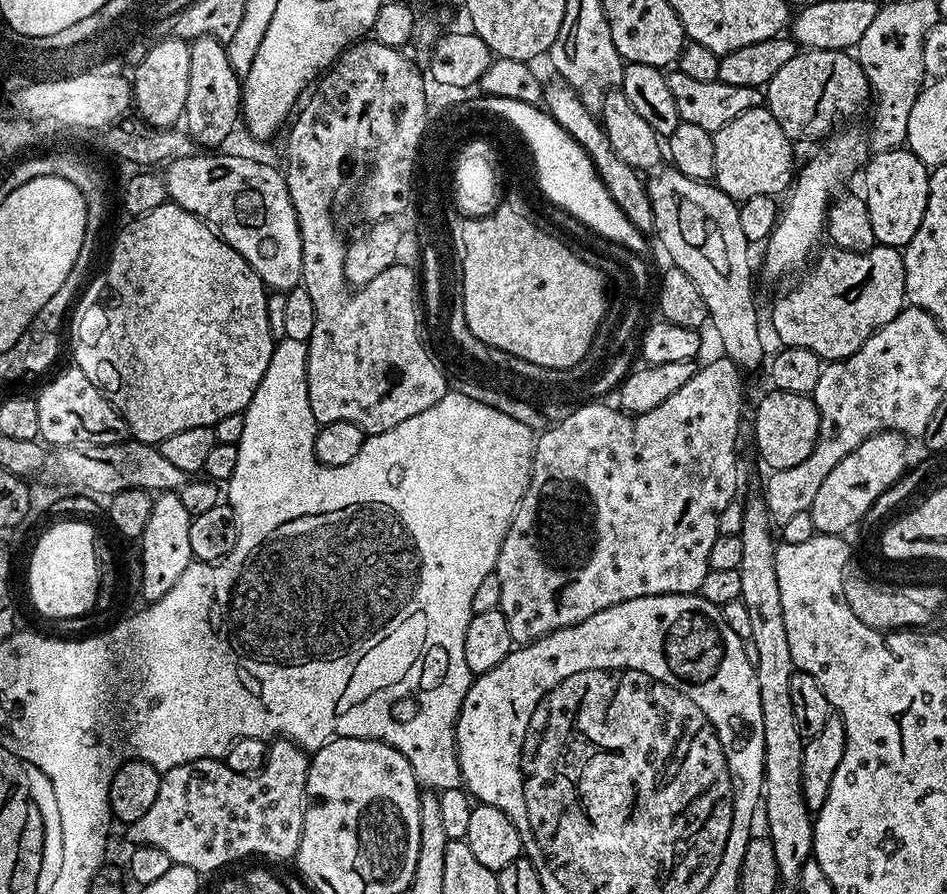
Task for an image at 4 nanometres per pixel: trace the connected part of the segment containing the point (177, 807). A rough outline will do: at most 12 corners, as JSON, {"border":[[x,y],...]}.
{"border":[[267,745],[163,773],[129,845],[201,874],[296,855],[310,756]]}

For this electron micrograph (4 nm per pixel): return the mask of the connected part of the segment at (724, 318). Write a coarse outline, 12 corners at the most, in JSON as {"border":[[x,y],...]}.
{"border":[[671,166],[654,236],[694,282],[723,355],[763,365],[739,203]]}

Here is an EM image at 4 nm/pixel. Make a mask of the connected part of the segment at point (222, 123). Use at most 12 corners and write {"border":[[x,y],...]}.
{"border":[[191,41],[184,128],[214,150],[239,123],[242,82],[227,47]]}

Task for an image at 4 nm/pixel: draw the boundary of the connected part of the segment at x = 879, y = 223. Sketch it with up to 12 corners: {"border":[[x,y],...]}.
{"border":[[903,146],[873,155],[862,195],[876,243],[922,226],[930,169]]}

